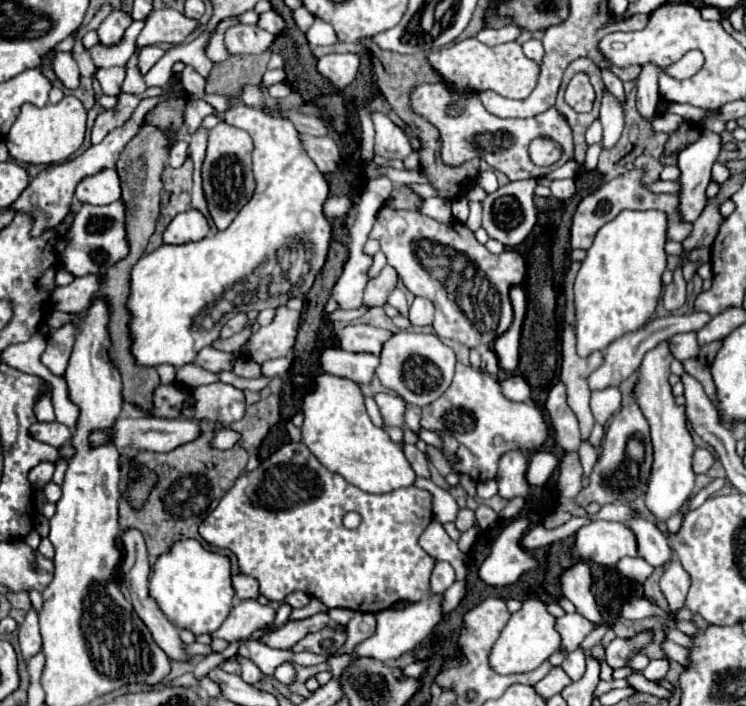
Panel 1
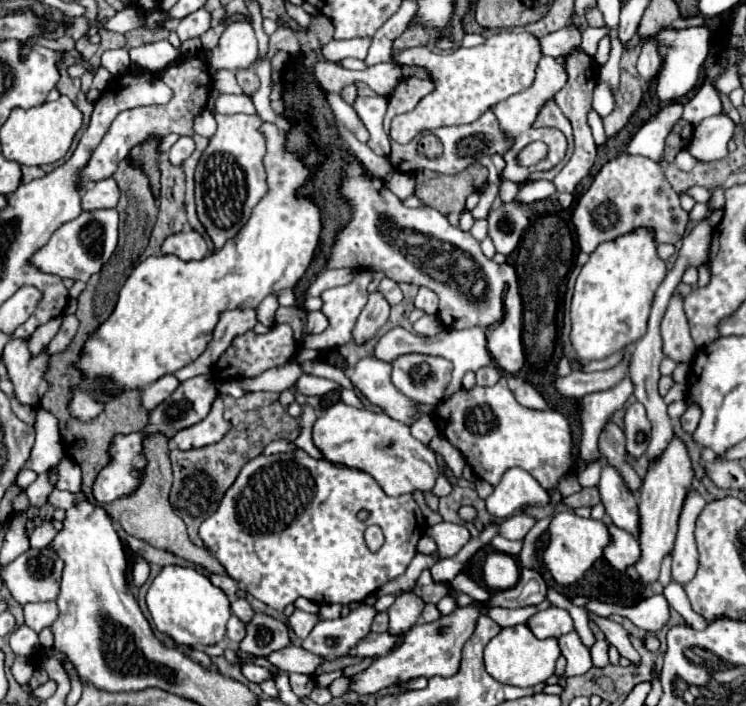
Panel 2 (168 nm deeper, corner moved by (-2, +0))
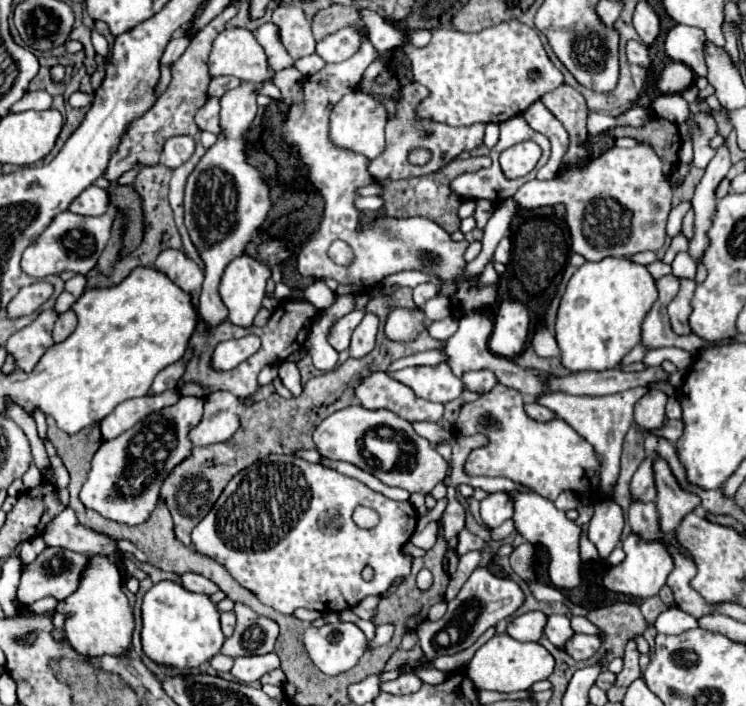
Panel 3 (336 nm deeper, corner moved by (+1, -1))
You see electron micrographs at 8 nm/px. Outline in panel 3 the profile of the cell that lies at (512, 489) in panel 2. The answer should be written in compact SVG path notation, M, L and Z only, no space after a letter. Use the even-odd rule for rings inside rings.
M494 492L480 502L480 518L484 526L498 528L512 518L512 502L504 492Z

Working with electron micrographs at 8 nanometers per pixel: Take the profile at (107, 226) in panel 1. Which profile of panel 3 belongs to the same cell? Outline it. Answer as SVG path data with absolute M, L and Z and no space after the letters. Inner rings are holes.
M72 212L58 214L48 224L48 228L36 238L36 242L32 242L32 246L28 246L24 250L22 270L30 276L36 276L36 278L60 274L64 270L72 270L76 274L88 274L96 266L108 238L110 238L112 220L114 220L114 216L110 212L106 212L102 216L94 216L94 218L78 216Z

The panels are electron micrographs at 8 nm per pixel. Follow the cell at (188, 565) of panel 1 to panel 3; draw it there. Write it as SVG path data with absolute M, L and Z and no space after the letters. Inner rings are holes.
M174 582L154 584L142 602L142 650L156 664L170 668L198 668L216 656L224 644L220 614L206 594L194 594Z

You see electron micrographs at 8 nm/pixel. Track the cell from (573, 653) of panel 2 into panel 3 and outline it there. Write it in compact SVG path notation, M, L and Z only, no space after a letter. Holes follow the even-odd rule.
M552 614L548 616L548 622L544 626L544 636L548 636L548 640L554 644L554 646L562 646L570 636L574 636L572 628L570 628L570 618L566 616L558 616L558 614Z

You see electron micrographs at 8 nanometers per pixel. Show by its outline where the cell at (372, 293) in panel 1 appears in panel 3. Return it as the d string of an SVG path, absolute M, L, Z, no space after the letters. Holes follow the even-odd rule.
M366 314L364 320L360 322L360 326L352 334L352 342L350 342L352 358L362 358L368 352L372 352L376 330L378 330L378 318L374 314Z

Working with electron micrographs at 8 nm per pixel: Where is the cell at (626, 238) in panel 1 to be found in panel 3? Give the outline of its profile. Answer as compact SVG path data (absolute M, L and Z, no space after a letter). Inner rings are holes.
M626 258L584 262L570 278L556 314L560 362L570 372L608 370L642 342L642 322L656 302L656 280L646 266Z

